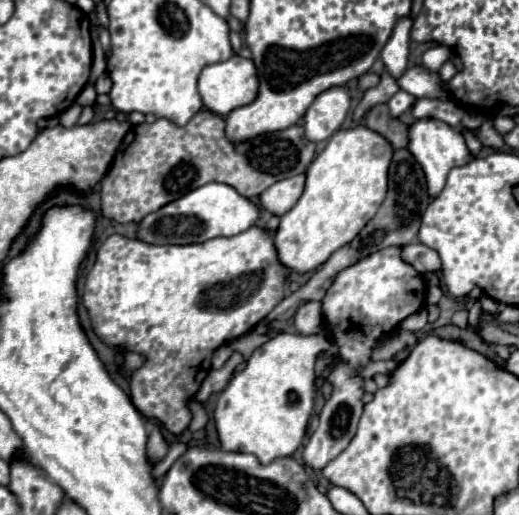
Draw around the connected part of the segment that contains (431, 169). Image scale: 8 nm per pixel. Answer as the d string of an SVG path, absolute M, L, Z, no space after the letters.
M419 119L419 121L415 121L409 127L407 149L413 153L413 157L417 157L419 165L425 169L425 177L427 177L431 197L437 197L437 193L441 193L441 189L445 187L449 169L453 169L457 165L465 165L471 159L471 153L465 145L465 139L463 139L461 131L449 127L447 123L443 123L439 119Z

